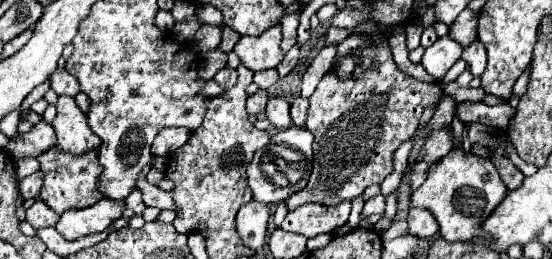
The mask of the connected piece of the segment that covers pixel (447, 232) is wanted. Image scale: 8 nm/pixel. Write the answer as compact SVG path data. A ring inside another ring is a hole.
M452 150L438 164L430 166L426 182L412 196L412 206L430 210L440 224L440 236L448 242L466 242L472 238L490 240L490 236L482 230L482 222L504 200L506 192L504 182L488 158Z

